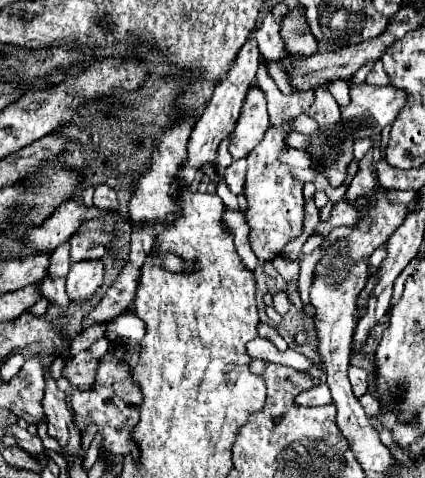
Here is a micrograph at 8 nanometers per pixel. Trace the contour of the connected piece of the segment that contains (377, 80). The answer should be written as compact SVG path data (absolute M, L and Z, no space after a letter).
M376 61L372 73L368 73L366 83L372 85L372 87L384 87L384 85L388 85L388 77L386 77L386 71L382 69L382 63L380 61Z

